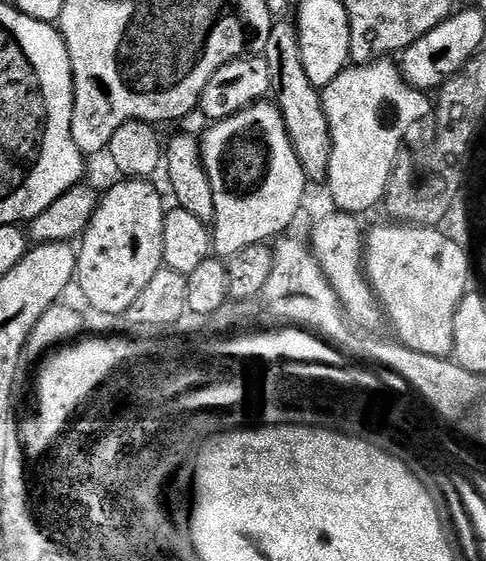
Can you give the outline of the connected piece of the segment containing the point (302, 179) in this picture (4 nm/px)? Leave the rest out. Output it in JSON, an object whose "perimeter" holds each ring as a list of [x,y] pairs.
{"perimeter":[[[268,100],[255,102],[234,116],[211,123],[199,144],[200,159],[214,192],[213,251],[228,260],[251,245],[279,239],[295,220],[304,202],[304,189],[310,186],[279,108]]]}

